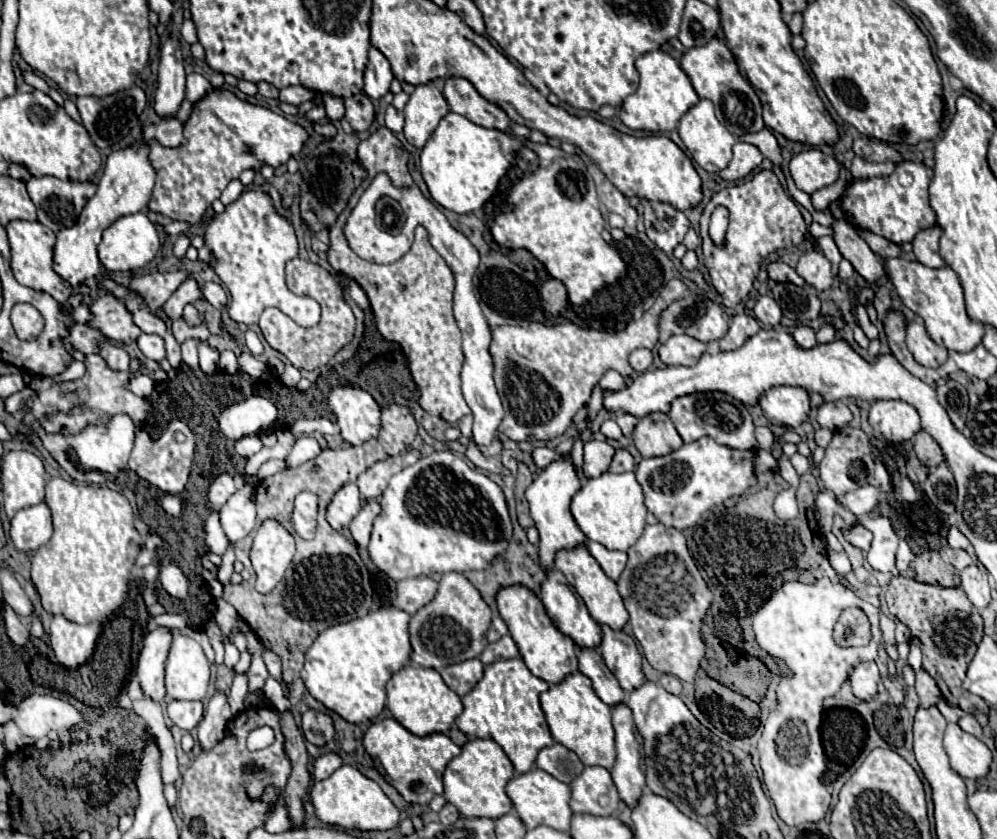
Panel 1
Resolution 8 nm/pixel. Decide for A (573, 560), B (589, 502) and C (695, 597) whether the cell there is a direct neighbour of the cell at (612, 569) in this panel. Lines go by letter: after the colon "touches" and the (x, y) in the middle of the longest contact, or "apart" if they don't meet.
A: touches (598, 564)
B: touches (607, 547)
C: touches (624, 566)

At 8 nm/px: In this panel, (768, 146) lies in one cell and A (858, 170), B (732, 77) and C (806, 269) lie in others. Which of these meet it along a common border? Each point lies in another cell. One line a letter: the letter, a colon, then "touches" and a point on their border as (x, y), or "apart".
A: apart
B: touches (752, 133)
C: apart

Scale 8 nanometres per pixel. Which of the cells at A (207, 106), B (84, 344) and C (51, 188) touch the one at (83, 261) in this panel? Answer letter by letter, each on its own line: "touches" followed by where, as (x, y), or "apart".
A: touches (155, 175)
B: apart
C: touches (81, 211)

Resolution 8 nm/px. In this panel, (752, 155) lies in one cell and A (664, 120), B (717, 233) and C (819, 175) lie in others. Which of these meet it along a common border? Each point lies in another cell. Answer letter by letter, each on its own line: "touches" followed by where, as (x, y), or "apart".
A: apart
B: apart
C: apart

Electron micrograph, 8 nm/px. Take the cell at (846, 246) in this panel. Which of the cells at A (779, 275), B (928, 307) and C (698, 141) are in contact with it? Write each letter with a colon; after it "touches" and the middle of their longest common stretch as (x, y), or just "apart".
A: apart
B: touches (880, 260)
C: apart

